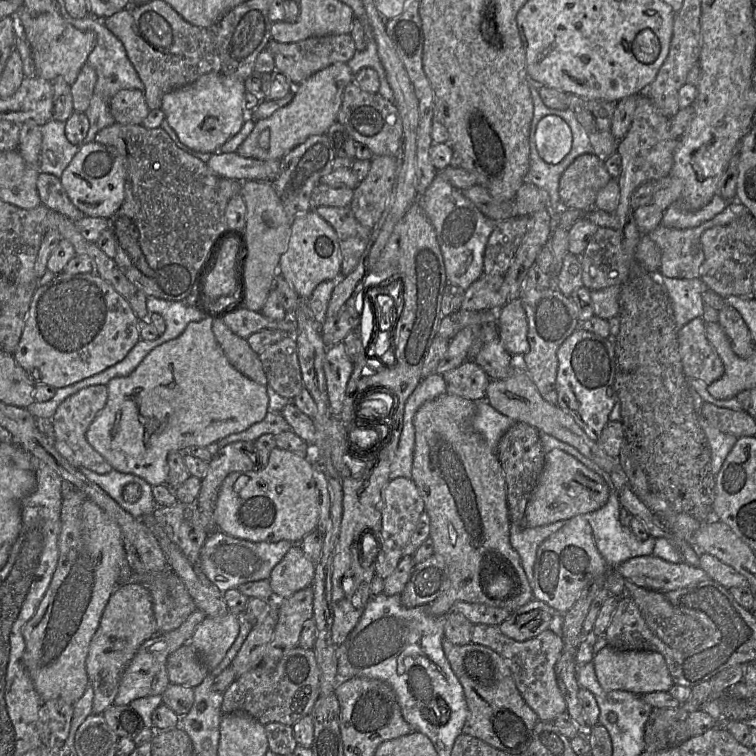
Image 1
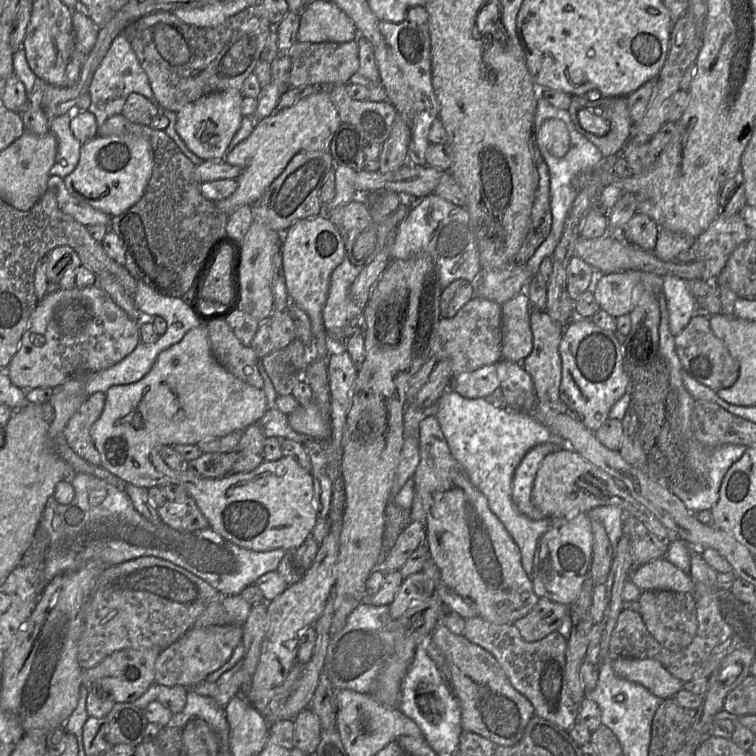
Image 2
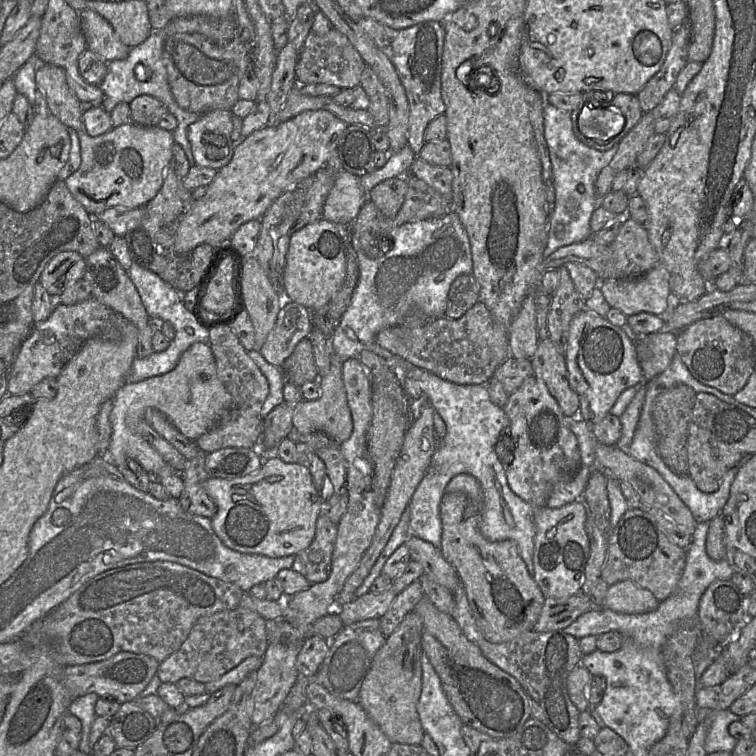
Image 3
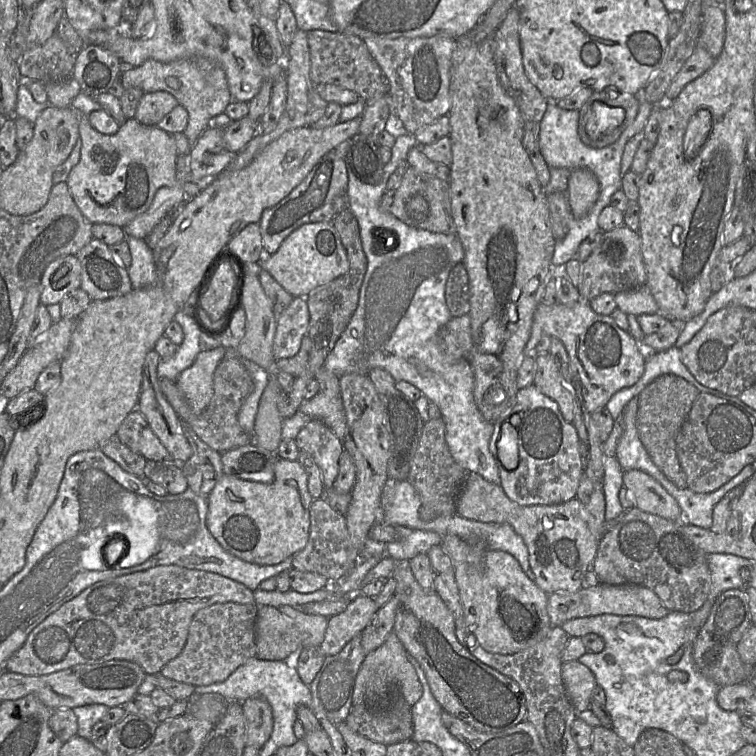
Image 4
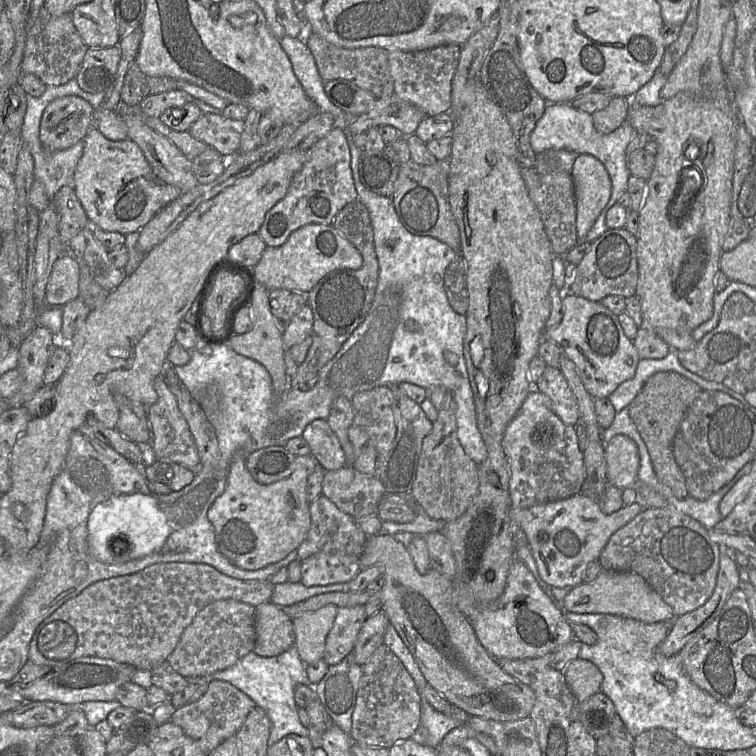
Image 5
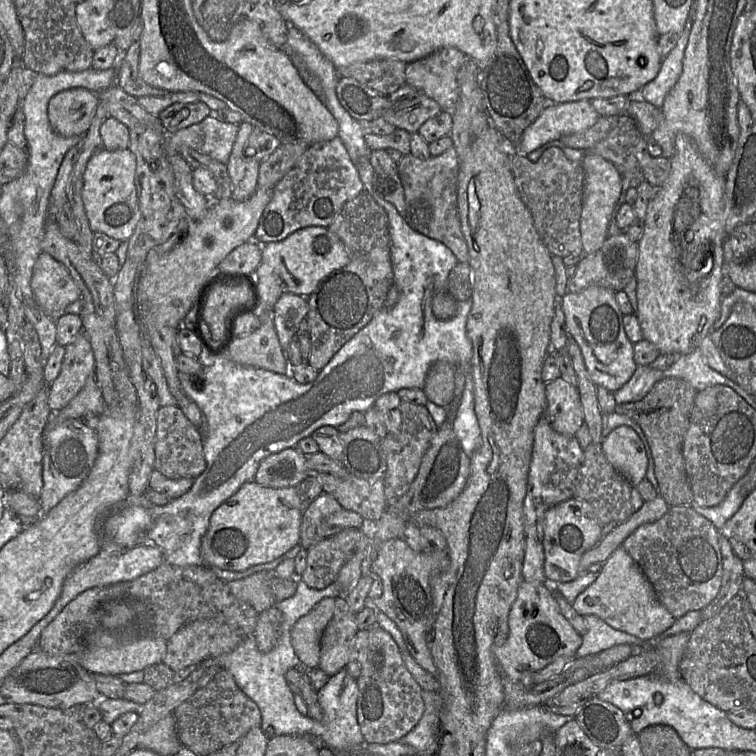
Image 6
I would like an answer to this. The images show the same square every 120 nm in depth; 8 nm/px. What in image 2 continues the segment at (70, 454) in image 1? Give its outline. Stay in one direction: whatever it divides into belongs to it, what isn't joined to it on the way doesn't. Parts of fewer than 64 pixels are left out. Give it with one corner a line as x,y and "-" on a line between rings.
104,392
88,395
64,429
64,437
69,447
78,456
94,465
101,464
101,457
91,437
91,427
100,417
105,402

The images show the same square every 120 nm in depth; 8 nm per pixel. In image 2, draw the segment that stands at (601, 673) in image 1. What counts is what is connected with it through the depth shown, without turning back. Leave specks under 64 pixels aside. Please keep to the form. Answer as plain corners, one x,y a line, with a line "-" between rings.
616,657
612,668
618,677
644,686
661,699
674,697
683,688
684,683
654,659

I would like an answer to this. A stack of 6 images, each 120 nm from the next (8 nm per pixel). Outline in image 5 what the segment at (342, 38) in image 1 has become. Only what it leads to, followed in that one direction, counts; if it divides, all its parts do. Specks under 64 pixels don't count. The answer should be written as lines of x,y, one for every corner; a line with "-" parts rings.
304,33
301,39
313,54
319,75
325,82
344,79
370,91
376,99
394,93
394,82
388,60
389,52
386,49
378,47
344,48
328,42
316,33

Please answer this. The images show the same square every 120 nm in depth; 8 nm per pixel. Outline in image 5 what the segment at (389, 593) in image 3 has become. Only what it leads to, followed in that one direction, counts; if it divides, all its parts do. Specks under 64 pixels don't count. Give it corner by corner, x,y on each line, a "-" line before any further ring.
364,605
338,608
325,640
323,660
328,666
339,663
353,650
358,633
366,619

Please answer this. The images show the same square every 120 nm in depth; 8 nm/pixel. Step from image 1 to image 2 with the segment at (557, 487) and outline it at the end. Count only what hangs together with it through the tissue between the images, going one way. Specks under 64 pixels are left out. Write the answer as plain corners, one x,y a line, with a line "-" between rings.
557,448
543,458
535,476
531,500
547,518
568,517
580,512
588,513
598,506
618,506
627,515
639,519
662,541
676,538
649,509
634,499
626,488
617,486
613,477
571,448

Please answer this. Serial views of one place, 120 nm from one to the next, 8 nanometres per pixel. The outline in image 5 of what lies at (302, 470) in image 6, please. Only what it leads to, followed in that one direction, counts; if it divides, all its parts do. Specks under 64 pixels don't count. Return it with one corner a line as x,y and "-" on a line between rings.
272,446
249,454
245,464
257,482
271,484
291,475
295,468
296,457
284,446

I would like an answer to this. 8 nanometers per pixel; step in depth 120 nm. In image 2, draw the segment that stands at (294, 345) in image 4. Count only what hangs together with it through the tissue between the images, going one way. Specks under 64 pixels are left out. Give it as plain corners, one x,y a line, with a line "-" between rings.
287,310
274,311
268,319
260,323
251,347
259,359
262,359
273,351
285,349
295,339
295,325

